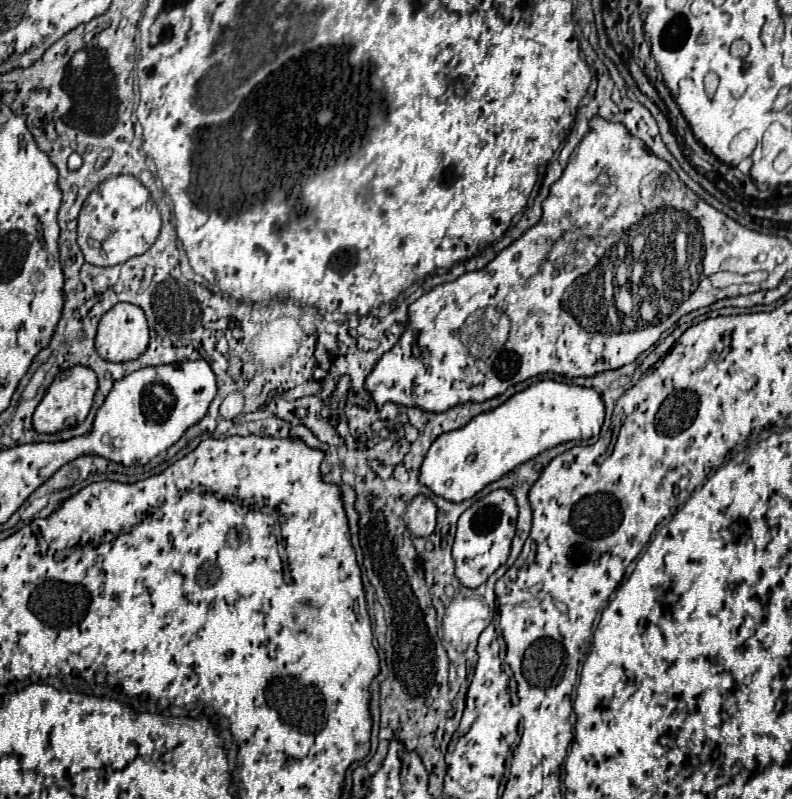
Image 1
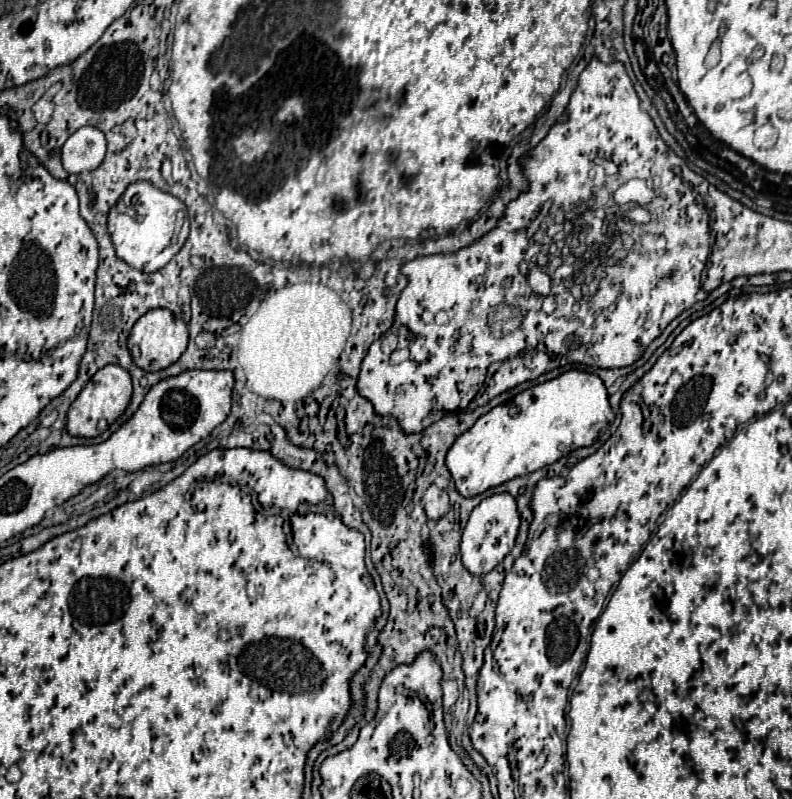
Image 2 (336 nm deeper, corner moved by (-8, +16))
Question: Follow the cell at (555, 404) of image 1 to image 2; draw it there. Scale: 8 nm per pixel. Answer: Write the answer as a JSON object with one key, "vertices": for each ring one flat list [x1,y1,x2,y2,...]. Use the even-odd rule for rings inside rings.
{"vertices":[[568,370,558,378,546,380,534,388,516,394,510,402,500,404,492,408,488,414,480,416,470,430,462,432,456,438,456,442,446,454,446,466,454,478,456,490,462,496,476,496,506,480,544,468,576,448,590,446,598,438,598,432,610,422,614,422,614,412,608,404,608,392,604,382,592,372]]}

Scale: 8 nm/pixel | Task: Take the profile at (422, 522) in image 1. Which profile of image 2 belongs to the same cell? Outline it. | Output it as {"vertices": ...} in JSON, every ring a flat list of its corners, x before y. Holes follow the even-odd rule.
{"vertices":[[430,486,422,498,422,506,424,506,424,512,430,520,438,520,442,518,444,514,448,514,450,510,450,502,448,502,448,494,446,490,440,490,438,486]]}

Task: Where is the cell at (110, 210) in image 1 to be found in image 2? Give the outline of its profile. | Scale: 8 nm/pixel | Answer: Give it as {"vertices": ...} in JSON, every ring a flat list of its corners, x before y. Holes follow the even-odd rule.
{"vertices":[[138,180,132,182,126,192,118,200,120,208,112,208,108,212,108,232,114,242,116,256,142,272,156,272,158,268,166,266,174,254,182,248,188,236,188,216,186,206,176,196,156,188,152,182],[184,212,184,220,180,228,176,228,176,214]]}

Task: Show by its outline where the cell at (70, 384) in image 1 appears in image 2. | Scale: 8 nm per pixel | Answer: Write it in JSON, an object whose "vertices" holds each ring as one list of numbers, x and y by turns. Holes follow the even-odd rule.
{"vertices":[[108,364,104,368,100,368,82,388,82,392,76,396,76,400,72,402,70,410,68,410,68,420,66,420,66,430,72,436,84,436,84,438,92,438,98,436,98,422,106,420,108,424,112,424,124,410,126,404,130,402,130,392,132,392,132,382,130,382,130,374,120,368,118,364]]}

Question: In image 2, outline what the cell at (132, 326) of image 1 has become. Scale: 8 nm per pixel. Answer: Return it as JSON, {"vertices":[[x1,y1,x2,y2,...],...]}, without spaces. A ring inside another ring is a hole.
{"vertices":[[166,308,148,310,144,316,136,320,136,324,128,334,128,350,134,364,148,372,156,372,174,364,174,360,178,360,178,356,186,350,186,344,188,344,186,324]]}

